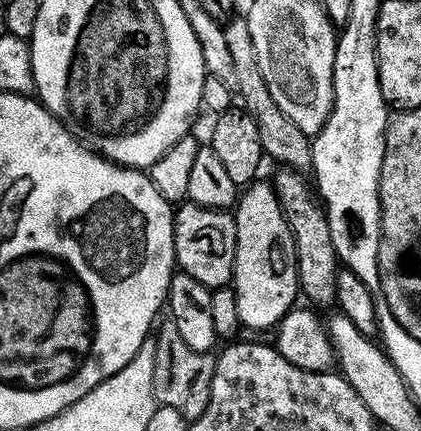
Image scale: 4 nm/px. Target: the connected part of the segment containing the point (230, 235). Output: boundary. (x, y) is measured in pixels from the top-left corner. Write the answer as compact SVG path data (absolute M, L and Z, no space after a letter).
M183 202L175 213L175 263L178 271L197 278L206 288L226 288L235 274L237 226L234 215L222 208L206 208L200 204Z

